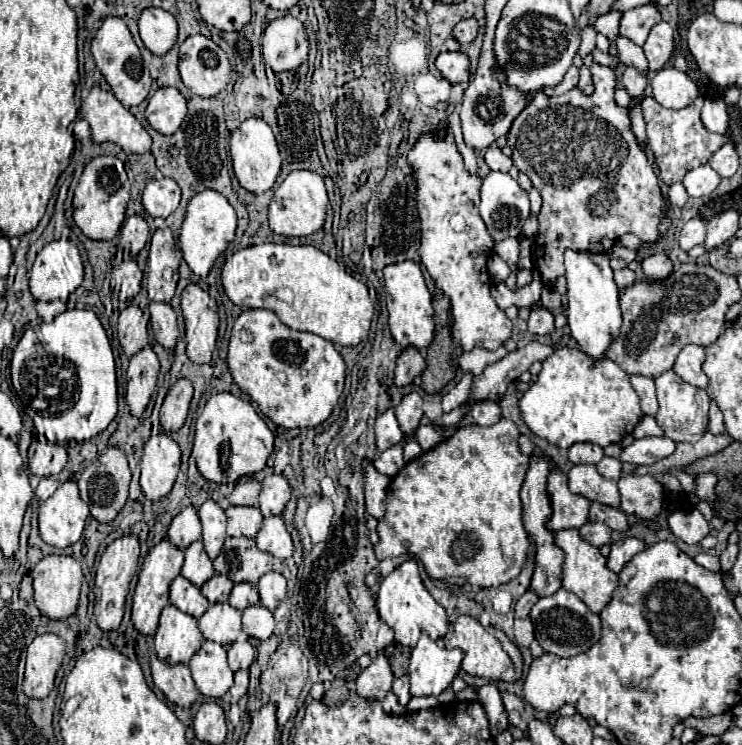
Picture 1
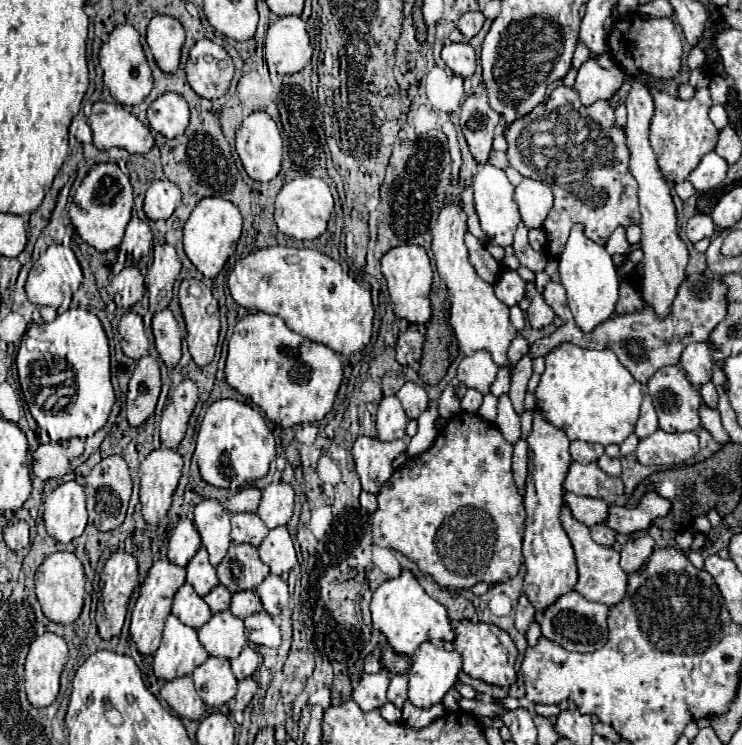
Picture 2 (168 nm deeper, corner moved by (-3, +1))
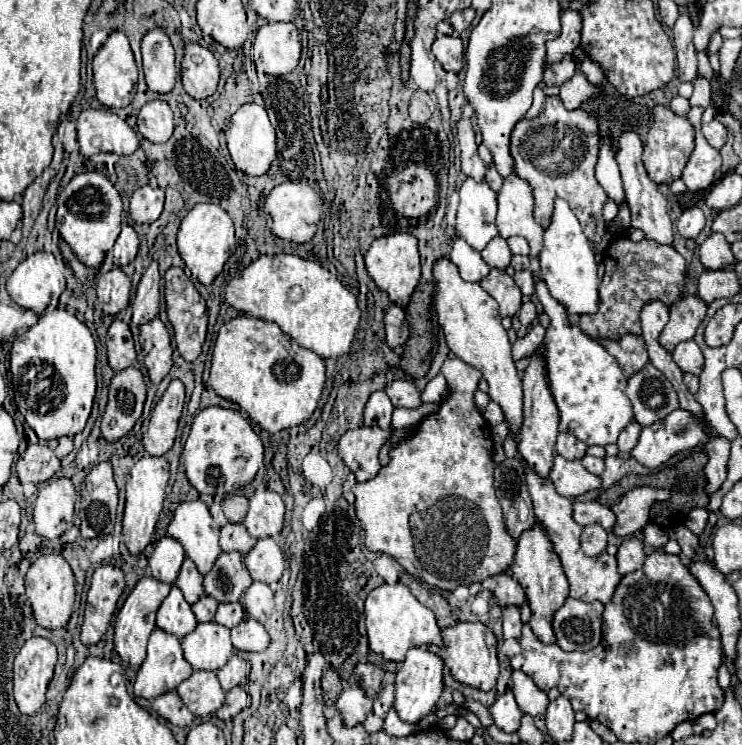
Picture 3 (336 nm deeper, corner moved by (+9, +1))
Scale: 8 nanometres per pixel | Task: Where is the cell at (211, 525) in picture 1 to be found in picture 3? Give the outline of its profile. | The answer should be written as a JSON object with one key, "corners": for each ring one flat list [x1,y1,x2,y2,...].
{"corners":[[202,500,182,502,174,512,168,534,184,546,186,556,194,560,200,574,206,574,222,552,218,546,220,526]]}

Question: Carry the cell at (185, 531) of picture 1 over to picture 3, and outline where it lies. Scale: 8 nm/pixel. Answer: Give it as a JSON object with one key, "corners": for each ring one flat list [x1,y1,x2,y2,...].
{"corners":[[164,536,156,544,156,548,154,548,152,556,150,556,150,562,148,562,150,574,154,578,158,578,158,580,174,582,178,572,180,572,182,562,184,562,184,556,186,554,184,554,182,544,172,536]]}

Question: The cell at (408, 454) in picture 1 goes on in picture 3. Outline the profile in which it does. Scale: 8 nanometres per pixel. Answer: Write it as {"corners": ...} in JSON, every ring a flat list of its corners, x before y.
{"corners":[[360,426,348,430,338,442,338,454,344,464,354,472,358,482,366,482,380,472,378,450,386,442,390,432,380,432,380,428]]}

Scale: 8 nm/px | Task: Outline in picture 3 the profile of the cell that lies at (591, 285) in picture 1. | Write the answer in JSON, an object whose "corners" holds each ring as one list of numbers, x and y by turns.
{"corners":[[556,200,554,214,550,226,544,230,544,248,540,252,540,274,552,294,554,300,558,300,570,316,582,316,582,314,596,314,600,304,600,280,598,280,598,264,592,252,592,246,588,238,584,236,578,218,570,210,568,202]]}

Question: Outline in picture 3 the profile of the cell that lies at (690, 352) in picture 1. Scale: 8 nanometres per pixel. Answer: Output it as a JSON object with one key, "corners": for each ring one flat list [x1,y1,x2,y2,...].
{"corners":[[686,340,686,342,680,342,674,352,674,362,680,366,682,372,688,372,688,374,694,374,694,376,700,376,702,372,702,366,704,366,704,356,698,348,698,344,694,340]]}

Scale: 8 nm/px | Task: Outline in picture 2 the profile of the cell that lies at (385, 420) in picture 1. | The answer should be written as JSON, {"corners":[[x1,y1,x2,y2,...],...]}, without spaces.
{"corners":[[396,396,382,398,382,402,378,406,378,414,376,414,378,438,384,442,404,438,406,424,408,424,408,416,406,416,400,400]]}

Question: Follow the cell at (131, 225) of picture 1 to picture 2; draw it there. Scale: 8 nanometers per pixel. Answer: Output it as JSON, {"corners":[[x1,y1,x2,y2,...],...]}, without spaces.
{"corners":[[132,216,132,220,126,226,124,236,124,248,128,252,128,258,138,262,142,256,146,256,152,248,152,232,148,222,140,220,138,216]]}

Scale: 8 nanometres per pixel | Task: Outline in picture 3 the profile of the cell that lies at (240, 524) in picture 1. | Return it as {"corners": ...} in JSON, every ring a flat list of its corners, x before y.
{"corners":[[226,524,220,534,220,548,224,552,240,552,248,554,256,544,256,538,250,536,250,532,244,528,244,524]]}

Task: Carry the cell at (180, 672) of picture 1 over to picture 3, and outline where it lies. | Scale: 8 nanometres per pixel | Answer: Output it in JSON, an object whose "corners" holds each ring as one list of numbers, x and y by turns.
{"corners":[[164,692,152,700,152,708,166,718,174,726,190,726,194,722,194,714,184,706,180,696,176,692]]}

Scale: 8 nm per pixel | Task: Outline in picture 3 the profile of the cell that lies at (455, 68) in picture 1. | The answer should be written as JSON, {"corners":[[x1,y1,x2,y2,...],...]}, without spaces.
{"corners":[[438,36,432,44,432,52,444,70,460,72,464,66,464,44,458,36]]}

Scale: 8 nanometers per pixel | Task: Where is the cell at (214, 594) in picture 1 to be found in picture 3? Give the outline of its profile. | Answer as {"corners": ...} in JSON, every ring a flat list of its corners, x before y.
{"corners":[[204,594,204,596,198,598,198,602,192,604,192,612,196,614,196,618,198,618,200,622,210,622,210,620,214,618,216,606,218,606,218,602,216,602,212,596]]}

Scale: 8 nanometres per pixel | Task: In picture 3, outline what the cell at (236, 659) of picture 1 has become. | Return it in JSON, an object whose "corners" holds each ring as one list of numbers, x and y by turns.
{"corners":[[234,654,216,674,218,674,218,680,220,680,224,692,228,692,230,688,242,684,248,678,248,672,250,672,250,664,244,658,240,658,238,654]]}

